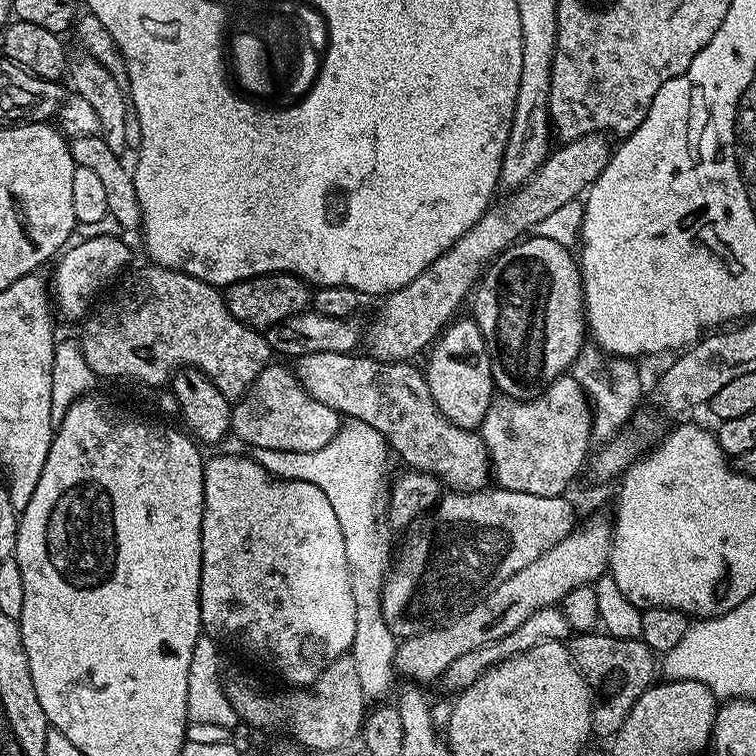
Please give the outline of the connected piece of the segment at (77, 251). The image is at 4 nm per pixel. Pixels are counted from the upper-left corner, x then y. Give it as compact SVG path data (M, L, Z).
M119 235L81 239L55 261L57 264L52 272L52 280L50 279L50 296L59 315L61 312L68 320L83 321L90 312L88 303L103 290L104 284L111 285L129 267L127 264L132 260L132 252L122 239Z

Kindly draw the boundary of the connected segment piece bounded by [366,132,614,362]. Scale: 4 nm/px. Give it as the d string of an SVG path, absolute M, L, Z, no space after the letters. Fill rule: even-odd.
M595 132L561 143L560 149L549 151L547 160L532 179L521 188L509 191L505 200L497 199L482 218L478 218L478 222L474 222L474 226L470 226L470 230L466 230L466 234L462 234L462 238L449 246L433 264L422 270L414 282L383 297L380 313L366 328L367 355L386 362L415 361L415 356L420 351L423 353L459 313L456 311L460 303L469 299L487 265L525 234L531 233L535 224L562 211L575 196L580 198L587 193L612 157L614 148L611 143L608 145L608 140L607 135Z

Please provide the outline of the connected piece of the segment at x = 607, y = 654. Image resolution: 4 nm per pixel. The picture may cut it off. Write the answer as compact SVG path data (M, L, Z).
M596 630L573 635L567 645L576 669L583 674L592 692L592 736L611 738L622 726L622 722L626 722L626 714L630 714L634 702L638 702L645 690L652 687L652 675L658 672L657 657L639 638L616 638Z

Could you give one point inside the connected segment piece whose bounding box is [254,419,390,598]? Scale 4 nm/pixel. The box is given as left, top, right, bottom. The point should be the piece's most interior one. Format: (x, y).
(350, 469)

